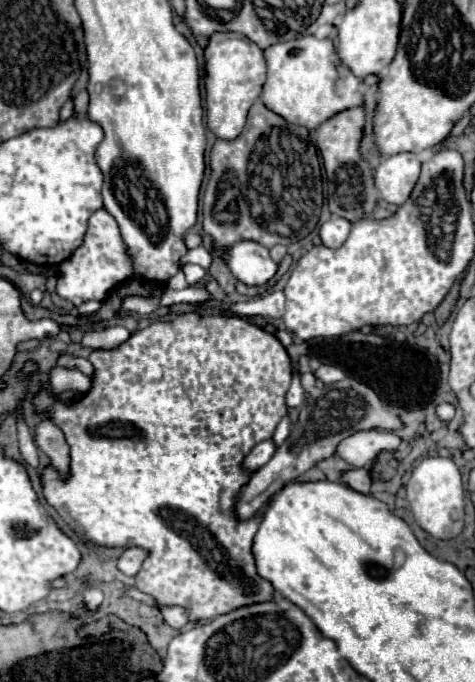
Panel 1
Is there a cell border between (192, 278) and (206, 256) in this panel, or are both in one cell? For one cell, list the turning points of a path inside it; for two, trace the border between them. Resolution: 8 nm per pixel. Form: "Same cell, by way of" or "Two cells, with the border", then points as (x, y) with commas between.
Two cells, with the border (181, 266), (191, 263), (198, 264), (199, 266), (201, 266), (201, 268), (206, 269)

